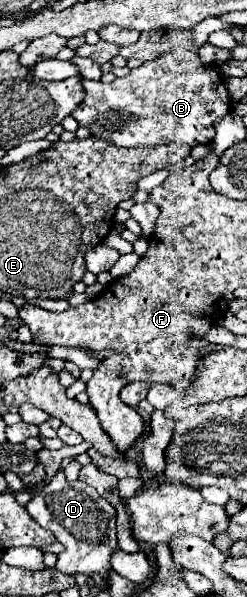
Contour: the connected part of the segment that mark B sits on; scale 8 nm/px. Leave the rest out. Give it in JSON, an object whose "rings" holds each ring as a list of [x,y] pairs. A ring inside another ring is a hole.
{"rings":[[[173,51],[171,55],[161,55],[149,63],[143,63],[137,69],[131,69],[127,77],[115,79],[113,83],[103,81],[89,81],[83,79],[83,87],[87,91],[85,101],[71,113],[77,123],[97,139],[113,143],[117,147],[137,147],[137,145],[161,145],[161,143],[187,143],[187,145],[207,145],[215,137],[213,123],[223,119],[229,109],[231,101],[227,95],[227,87],[223,75],[217,65],[203,65],[195,51]]]}

